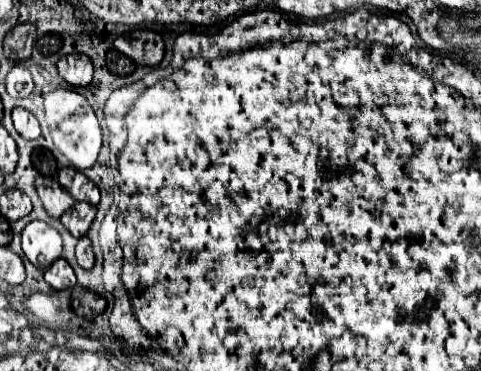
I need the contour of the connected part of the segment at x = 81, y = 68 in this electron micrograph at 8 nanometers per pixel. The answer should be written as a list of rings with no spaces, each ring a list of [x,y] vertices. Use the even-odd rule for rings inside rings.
[[[72,53],[72,55],[64,55],[64,57],[58,61],[58,73],[60,73],[70,85],[86,87],[86,85],[92,81],[94,67],[92,67],[92,61],[90,61],[86,55]]]

